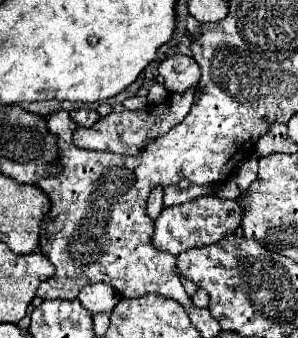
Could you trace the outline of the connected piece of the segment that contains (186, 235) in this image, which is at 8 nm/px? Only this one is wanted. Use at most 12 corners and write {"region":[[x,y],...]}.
{"region":[[238,203],[166,207],[152,245],[178,257],[236,233]]}

